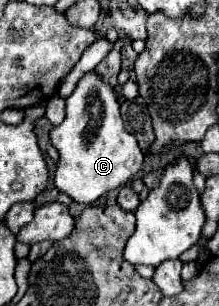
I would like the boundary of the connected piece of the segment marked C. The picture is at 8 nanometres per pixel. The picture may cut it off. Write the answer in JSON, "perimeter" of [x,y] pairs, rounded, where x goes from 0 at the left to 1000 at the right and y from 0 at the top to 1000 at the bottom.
{"perimeter":[[[416,229],[361,261],[333,307],[297,327],[297,386],[279,405],[242,412],[242,425],[224,438],[233,471],[260,484],[260,497],[279,510],[279,523],[260,536],[260,562],[251,562],[251,608],[279,627],[315,634],[361,667],[416,667],[479,627],[562,608],[635,562],[635,549],[653,536],[653,497],[635,490],[626,458],[571,431],[543,353],[553,353],[553,340],[543,340],[525,281],[479,268],[452,235]]]}

